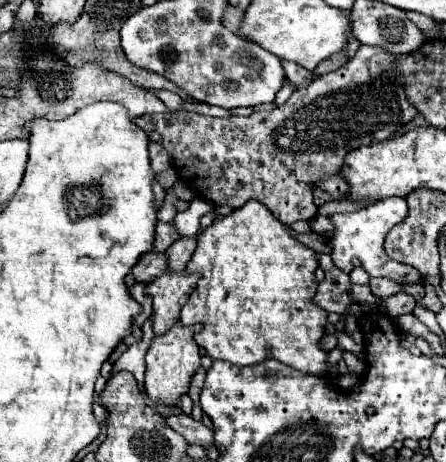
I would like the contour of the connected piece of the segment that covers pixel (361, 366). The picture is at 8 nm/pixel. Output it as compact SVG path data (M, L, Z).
M349 351L344 352L343 360L345 361L348 369L351 372L354 372L359 378L362 376L362 374L364 374L364 372L366 372L366 368L368 368L364 361L360 360Z

